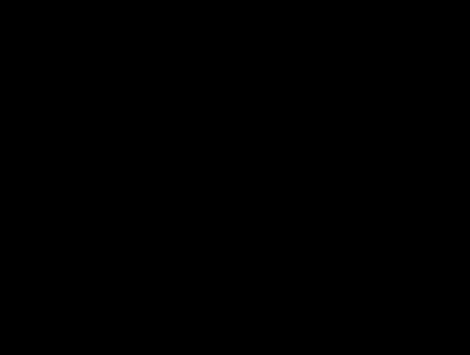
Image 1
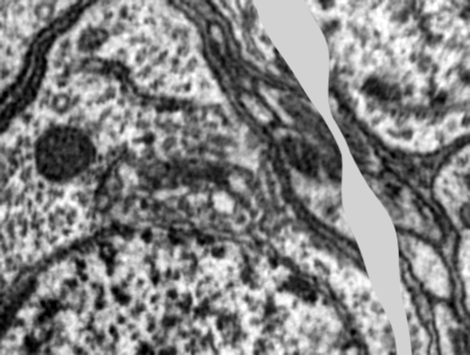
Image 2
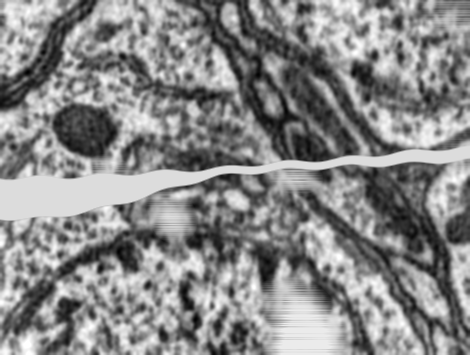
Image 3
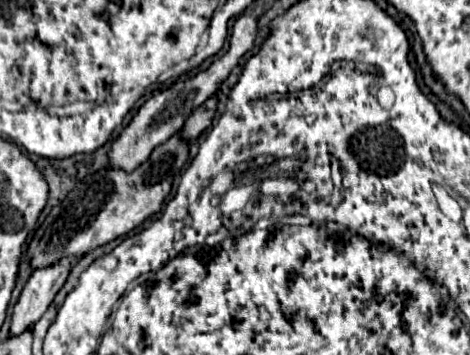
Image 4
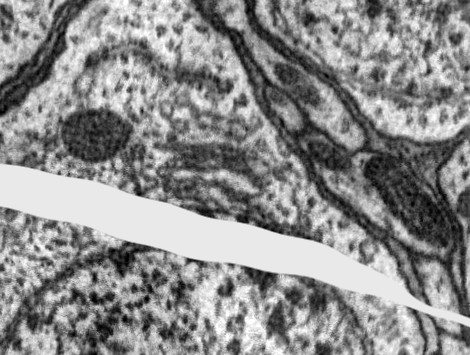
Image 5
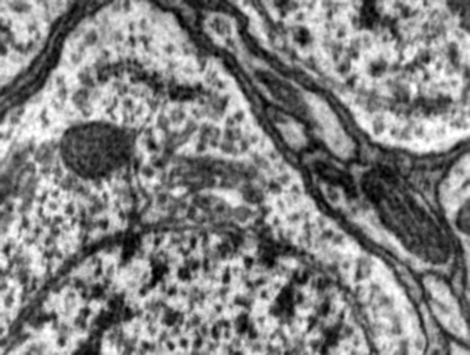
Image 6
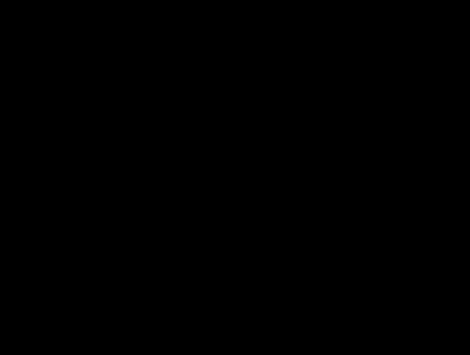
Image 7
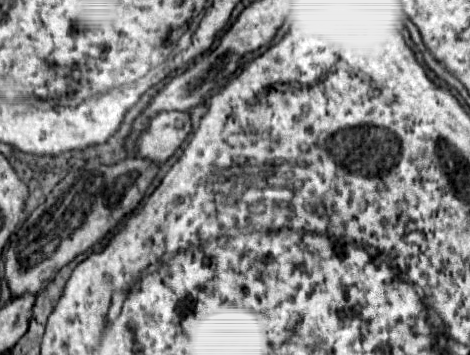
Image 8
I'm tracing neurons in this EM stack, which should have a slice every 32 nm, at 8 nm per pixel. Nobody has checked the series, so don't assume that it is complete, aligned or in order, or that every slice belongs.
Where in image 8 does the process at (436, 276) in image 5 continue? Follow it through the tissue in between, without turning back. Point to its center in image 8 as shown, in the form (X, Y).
(12, 322)

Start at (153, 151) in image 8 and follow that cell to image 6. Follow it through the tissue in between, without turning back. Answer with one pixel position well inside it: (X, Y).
(293, 133)

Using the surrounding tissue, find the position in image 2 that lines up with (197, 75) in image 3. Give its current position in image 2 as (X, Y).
(186, 85)

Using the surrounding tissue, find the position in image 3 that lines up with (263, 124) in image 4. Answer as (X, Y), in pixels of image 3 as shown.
(211, 121)

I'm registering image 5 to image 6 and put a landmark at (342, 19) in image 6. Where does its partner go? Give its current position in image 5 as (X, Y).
(346, 5)

